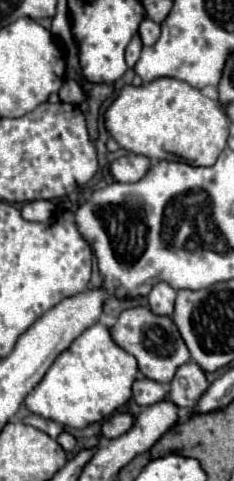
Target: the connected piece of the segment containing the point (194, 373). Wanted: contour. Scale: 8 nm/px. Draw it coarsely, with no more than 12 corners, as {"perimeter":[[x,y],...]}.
{"perimeter":[[194,361],[182,365],[170,383],[170,399],[196,409],[208,381]]}

